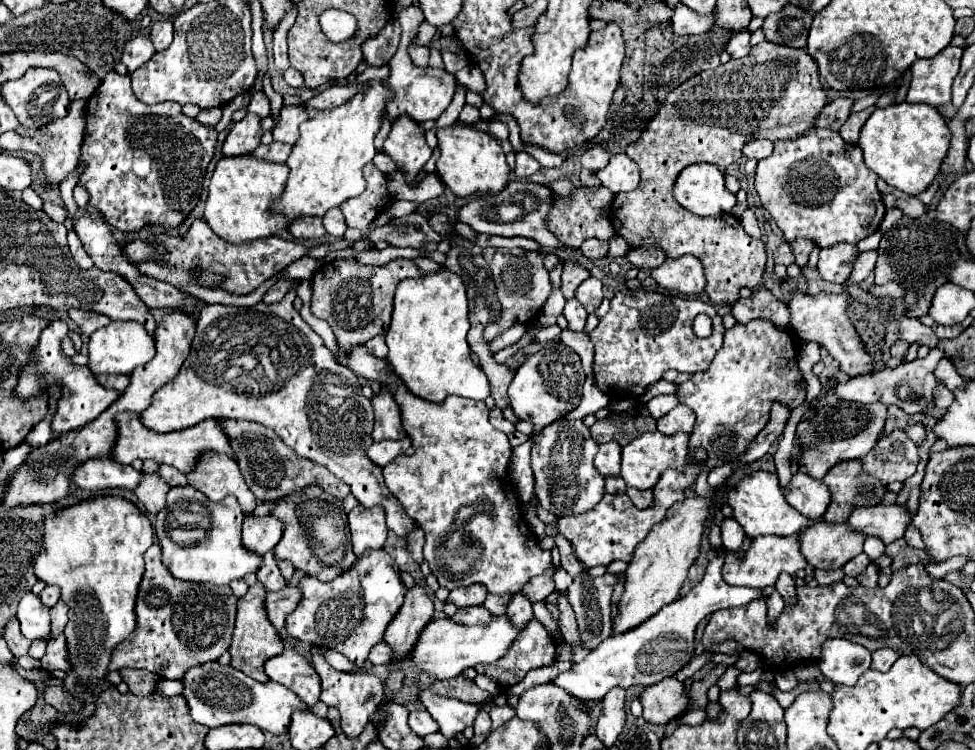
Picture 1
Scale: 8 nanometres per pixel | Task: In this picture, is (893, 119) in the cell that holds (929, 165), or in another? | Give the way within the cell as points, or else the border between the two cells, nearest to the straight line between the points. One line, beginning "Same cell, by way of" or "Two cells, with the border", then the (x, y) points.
Same cell, by way of (890, 142)

